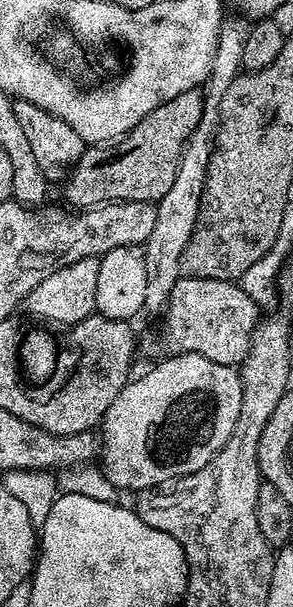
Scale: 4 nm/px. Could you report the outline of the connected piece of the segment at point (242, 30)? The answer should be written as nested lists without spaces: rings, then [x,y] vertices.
[[[226,18],[221,24],[221,32],[217,37],[217,48],[213,54],[213,67],[209,77],[203,84],[205,106],[201,108],[201,120],[185,142],[181,158],[177,160],[175,179],[171,181],[171,189],[156,200],[157,216],[155,229],[151,229],[151,237],[143,245],[145,264],[147,265],[147,297],[144,310],[160,312],[169,302],[171,289],[175,289],[177,280],[182,278],[181,257],[187,241],[197,225],[197,213],[201,208],[201,193],[205,188],[205,173],[209,165],[210,153],[213,151],[215,132],[219,126],[219,112],[223,93],[227,93],[227,85],[242,70],[243,41],[247,37],[250,24],[242,18]]]

